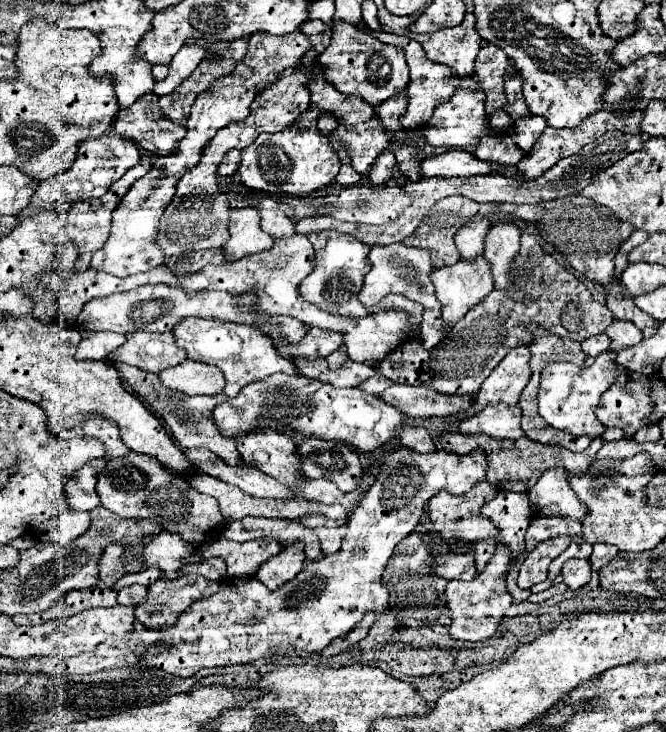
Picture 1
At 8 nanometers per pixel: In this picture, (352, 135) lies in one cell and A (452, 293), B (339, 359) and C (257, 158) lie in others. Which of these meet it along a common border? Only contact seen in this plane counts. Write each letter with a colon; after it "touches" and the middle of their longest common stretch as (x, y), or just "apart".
A: apart
B: apart
C: touches (330, 144)

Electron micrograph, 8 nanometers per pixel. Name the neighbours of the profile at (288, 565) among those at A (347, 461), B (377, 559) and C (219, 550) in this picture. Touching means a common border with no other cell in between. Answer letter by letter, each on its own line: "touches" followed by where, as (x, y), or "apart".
A: apart
B: touches (283, 583)
C: touches (267, 559)

